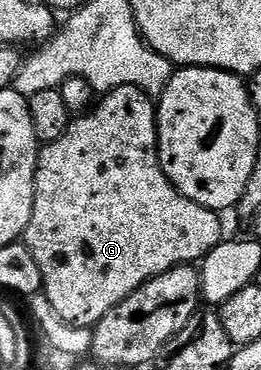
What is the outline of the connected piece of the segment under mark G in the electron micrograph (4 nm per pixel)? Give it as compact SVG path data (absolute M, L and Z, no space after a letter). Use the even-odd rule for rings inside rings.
M129 85L115 88L112 92L106 93L103 100L88 116L72 119L71 125L57 138L57 142L46 145L39 153L39 169L35 175L35 201L33 202L33 214L29 218L29 226L25 233L25 243L29 254L33 254L33 262L41 270L43 279L42 295L47 296L46 307L51 308L57 318L61 318L67 324L72 324L77 328L94 329L95 325L109 314L129 294L133 294L145 282L165 274L182 264L195 264L202 261L204 256L211 253L215 247L224 239L223 224L220 213L203 208L197 202L185 198L169 182L169 178L163 172L163 167L159 161L159 131L155 121L157 104L152 97L141 91L140 88L131 88Z

